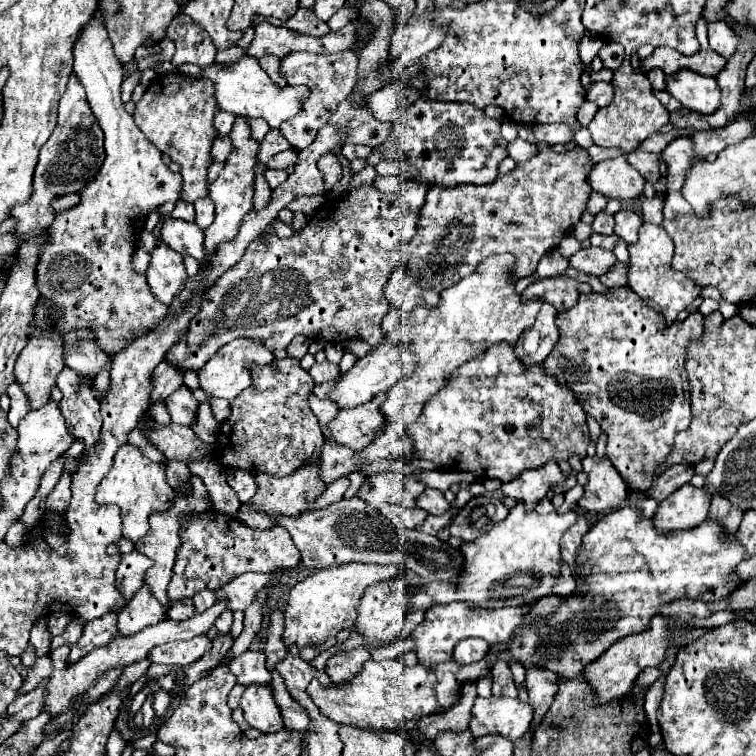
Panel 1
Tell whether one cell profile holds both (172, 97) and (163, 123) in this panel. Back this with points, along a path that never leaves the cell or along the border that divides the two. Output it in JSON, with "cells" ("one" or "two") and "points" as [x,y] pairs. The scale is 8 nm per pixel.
{"cells":"one","points":[[172,110]]}

